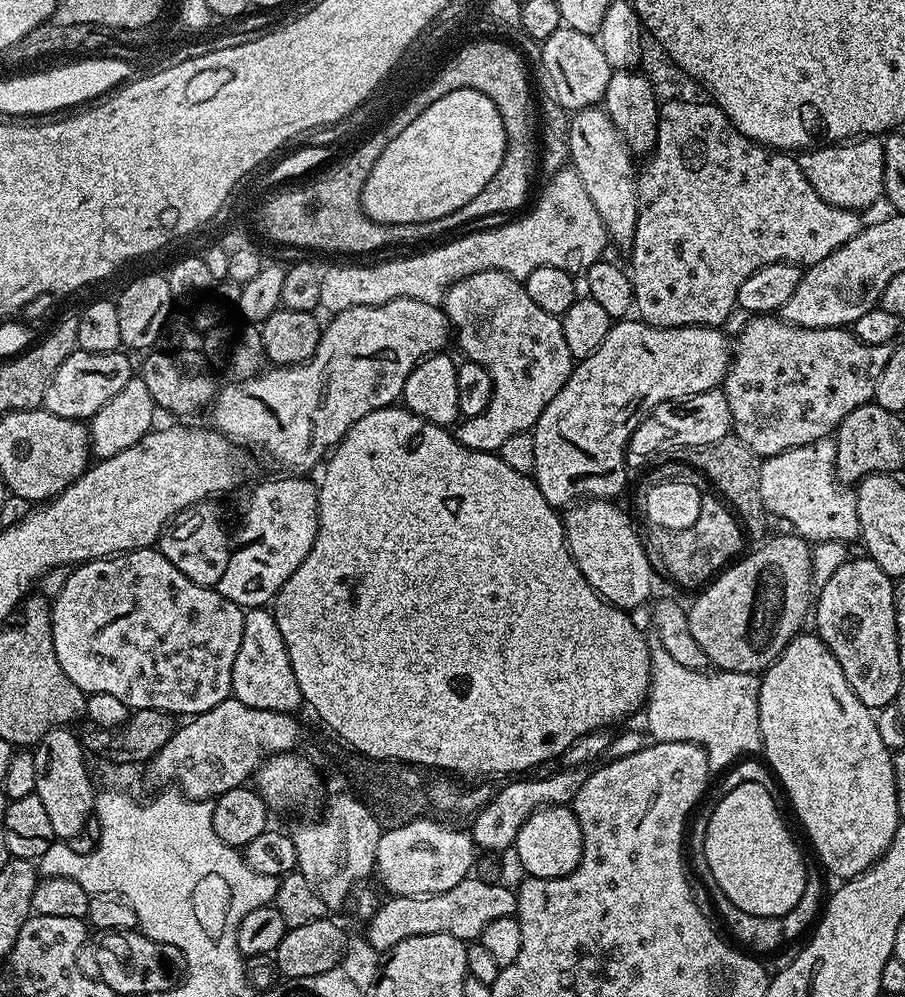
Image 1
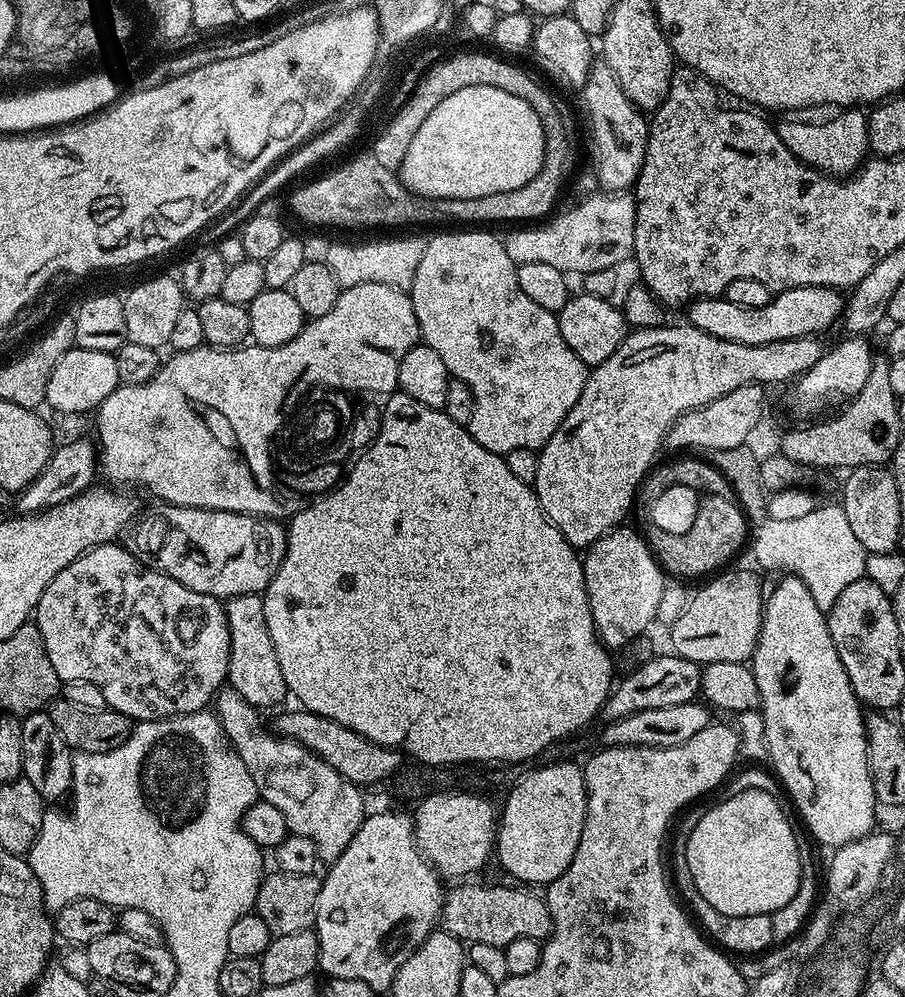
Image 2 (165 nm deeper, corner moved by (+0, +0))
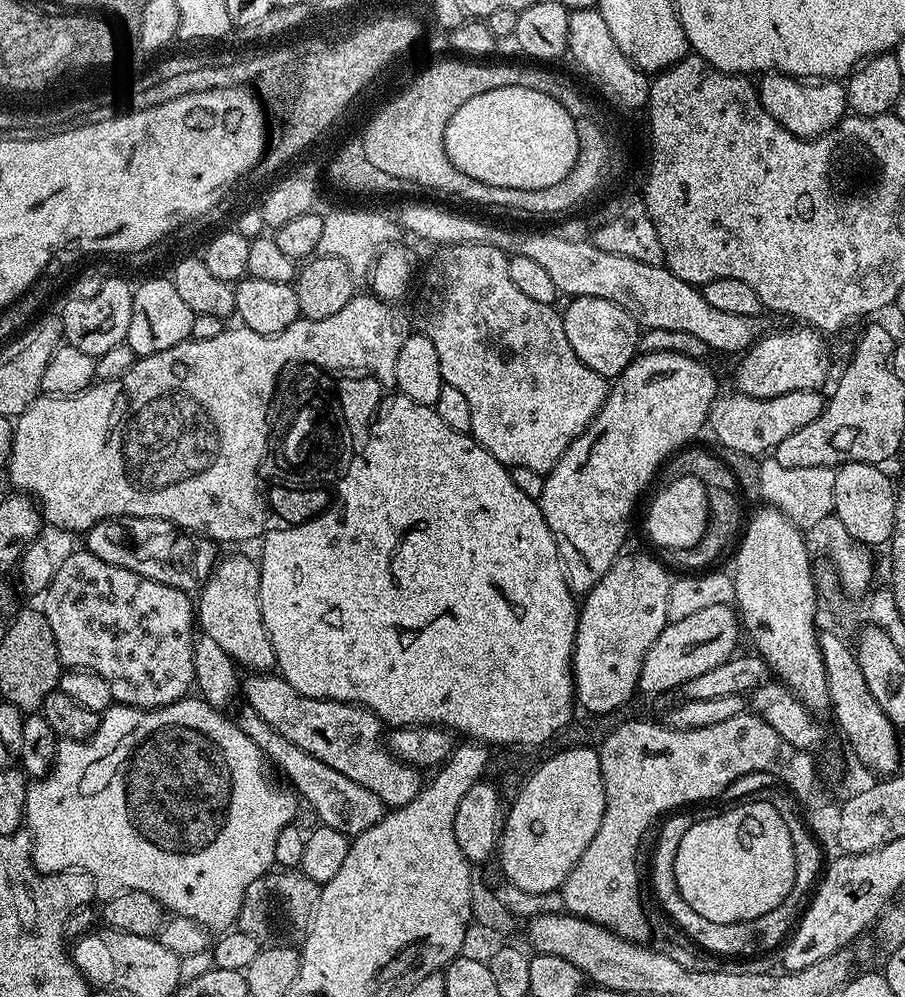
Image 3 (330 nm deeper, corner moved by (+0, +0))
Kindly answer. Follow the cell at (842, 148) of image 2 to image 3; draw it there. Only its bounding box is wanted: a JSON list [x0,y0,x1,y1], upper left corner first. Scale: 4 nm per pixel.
[756,72,849,140]

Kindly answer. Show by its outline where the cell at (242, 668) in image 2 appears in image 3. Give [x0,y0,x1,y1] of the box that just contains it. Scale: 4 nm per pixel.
[198,556,276,674]

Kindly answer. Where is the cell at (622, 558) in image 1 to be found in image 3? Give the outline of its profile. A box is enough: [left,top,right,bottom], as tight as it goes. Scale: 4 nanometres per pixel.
[572,555,672,714]

